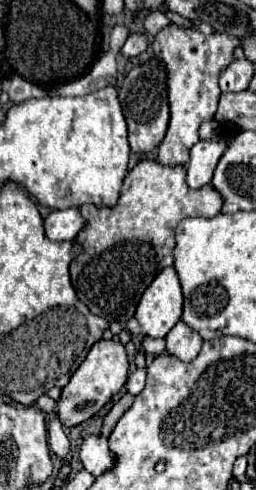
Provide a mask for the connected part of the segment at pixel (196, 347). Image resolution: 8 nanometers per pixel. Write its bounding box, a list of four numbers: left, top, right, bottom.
[165,321,203,361]

